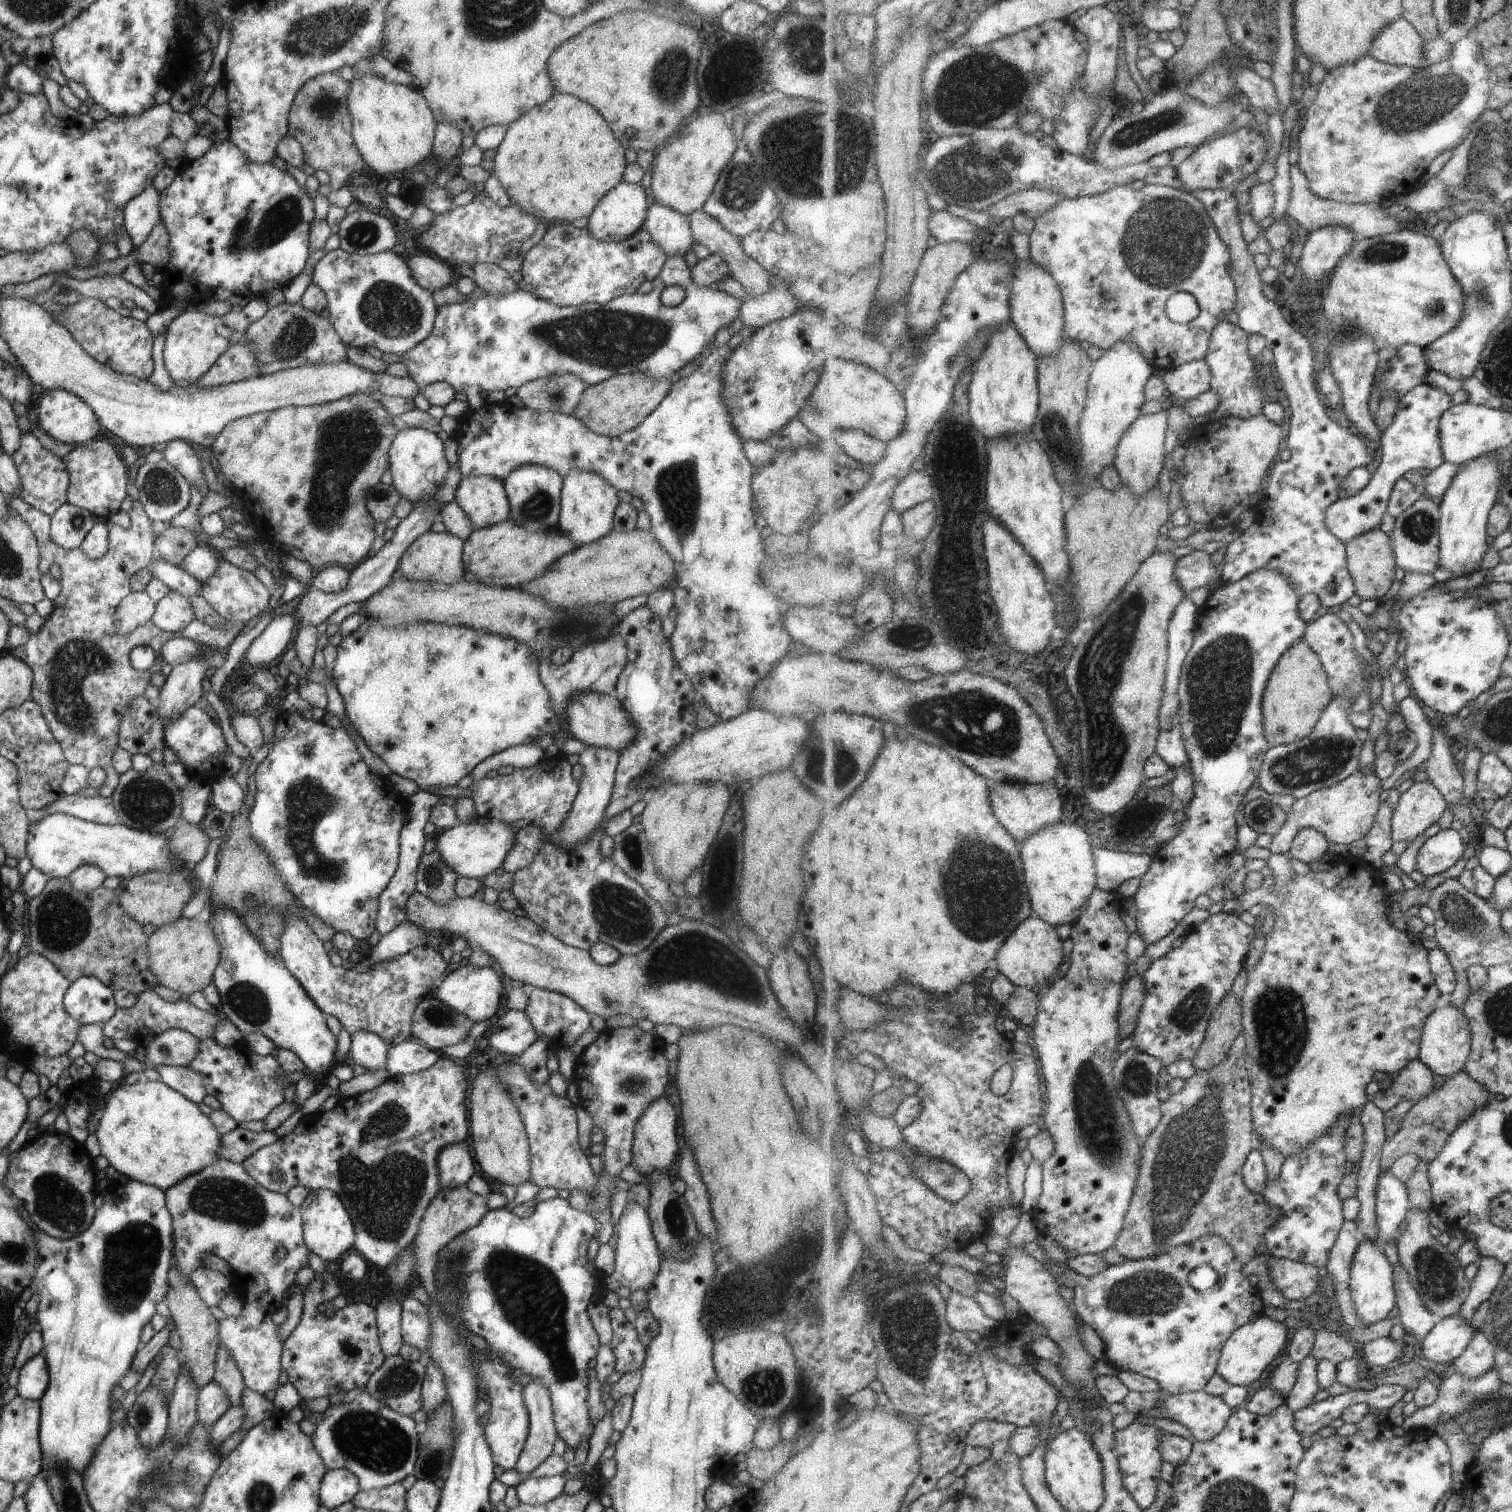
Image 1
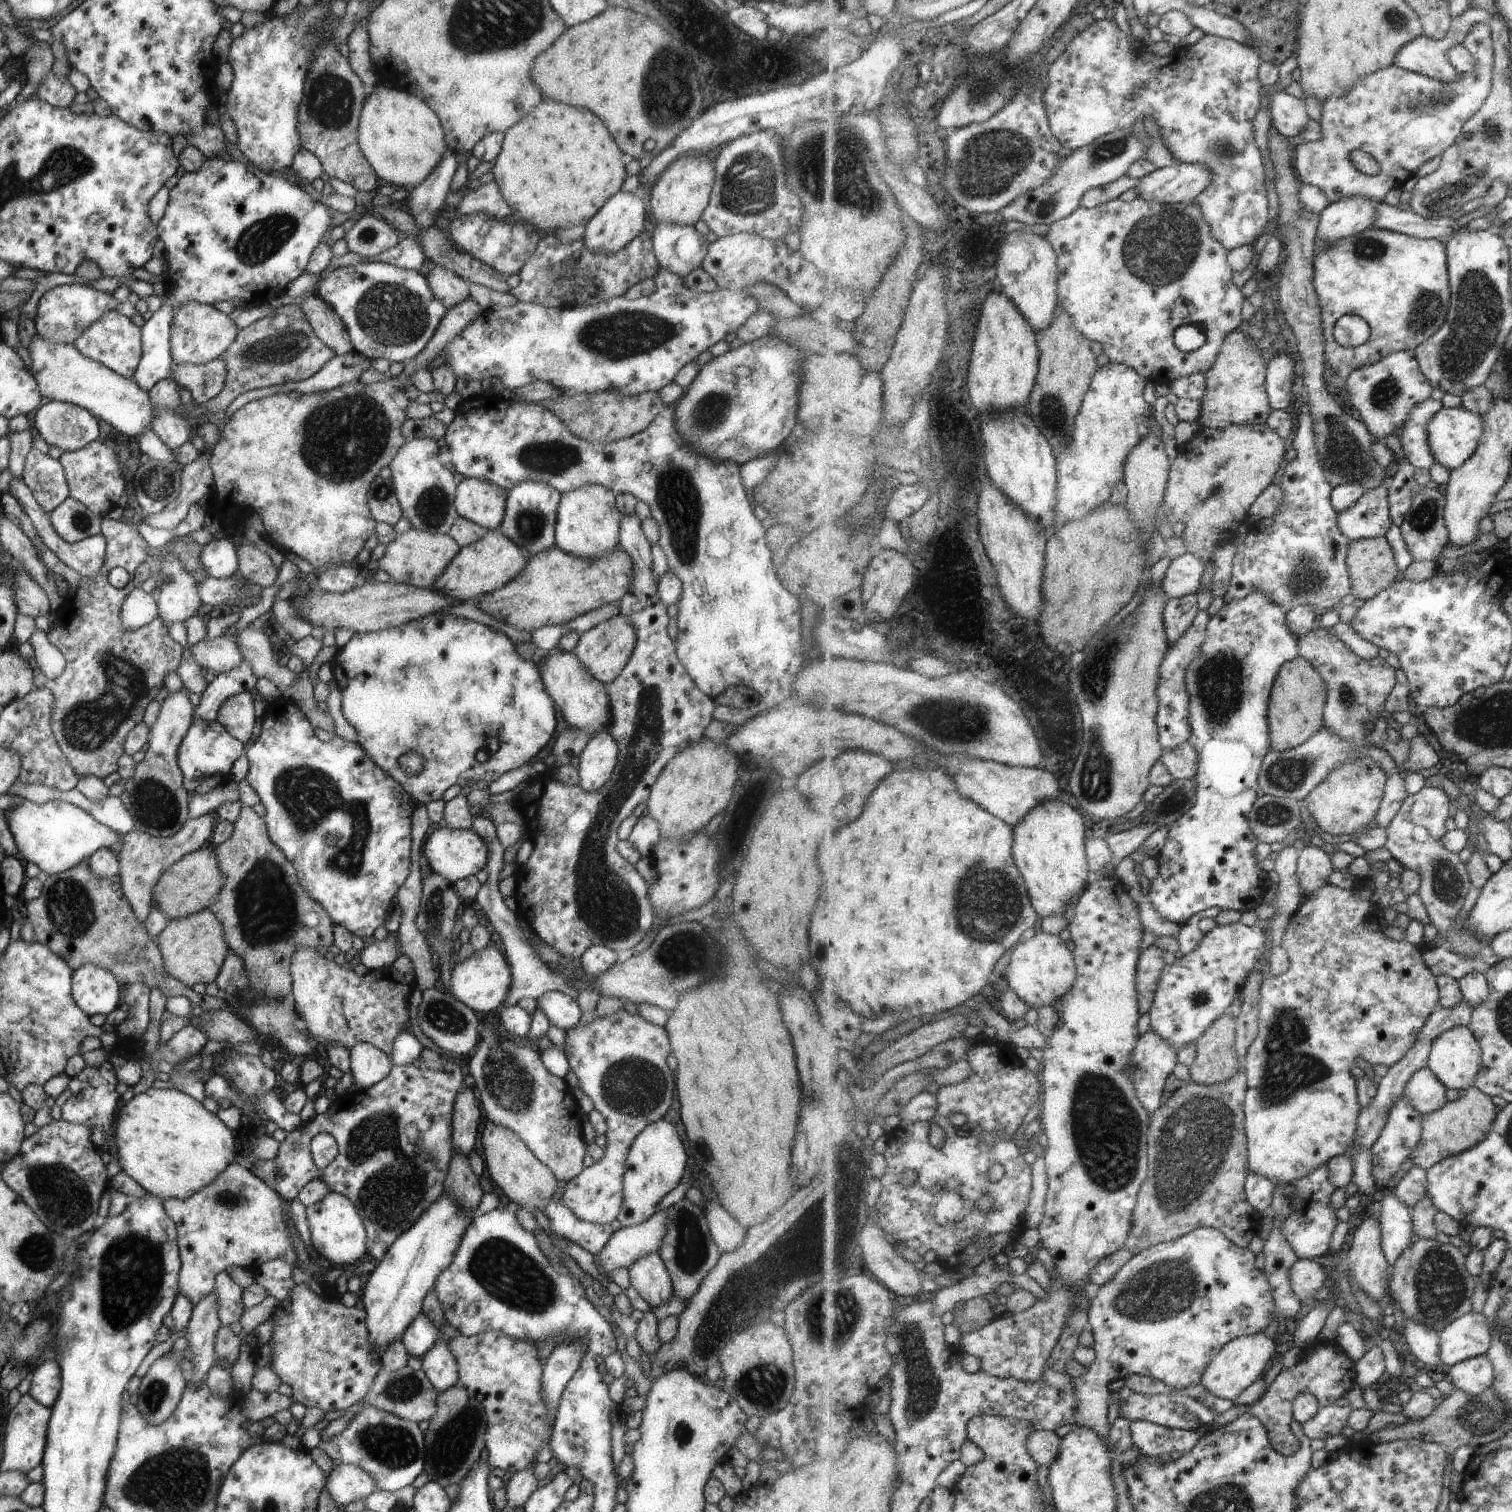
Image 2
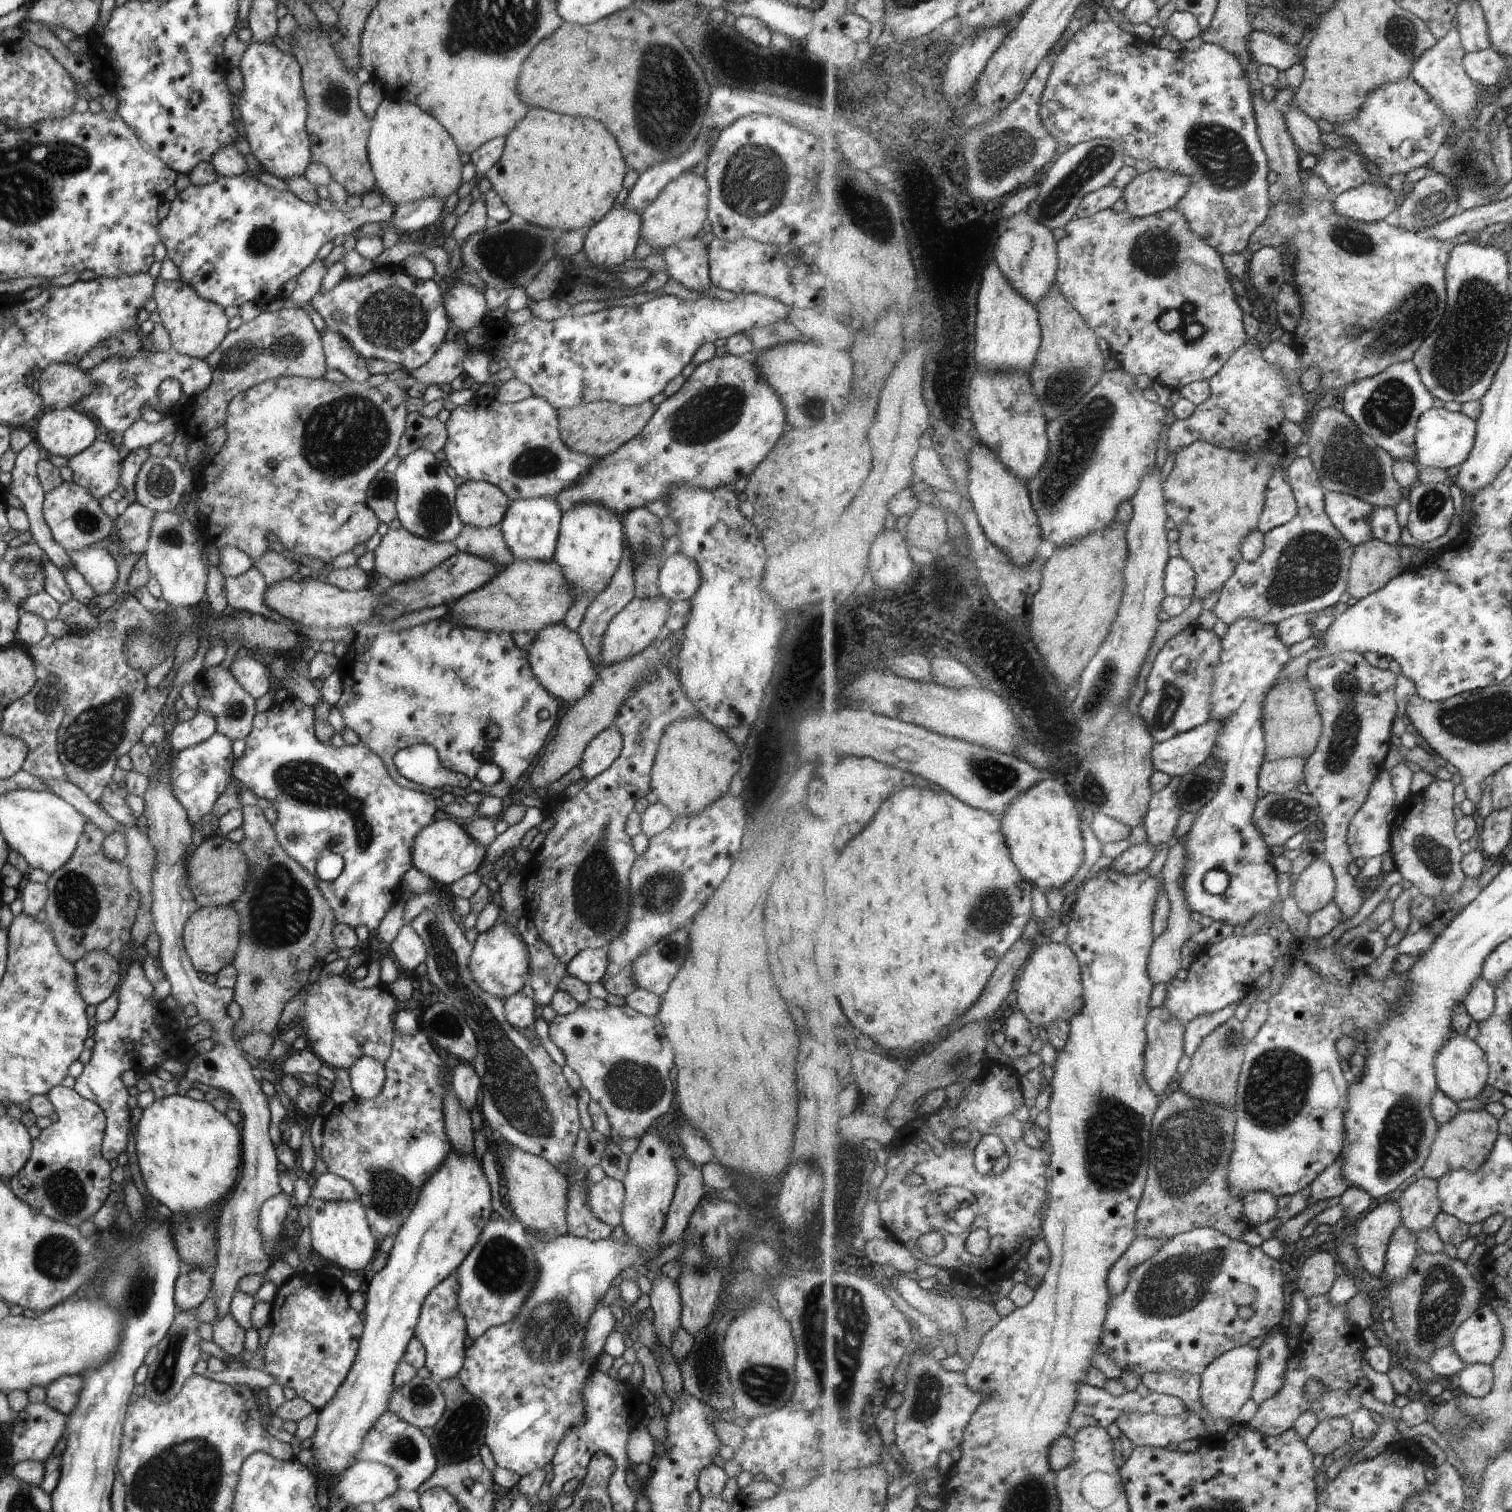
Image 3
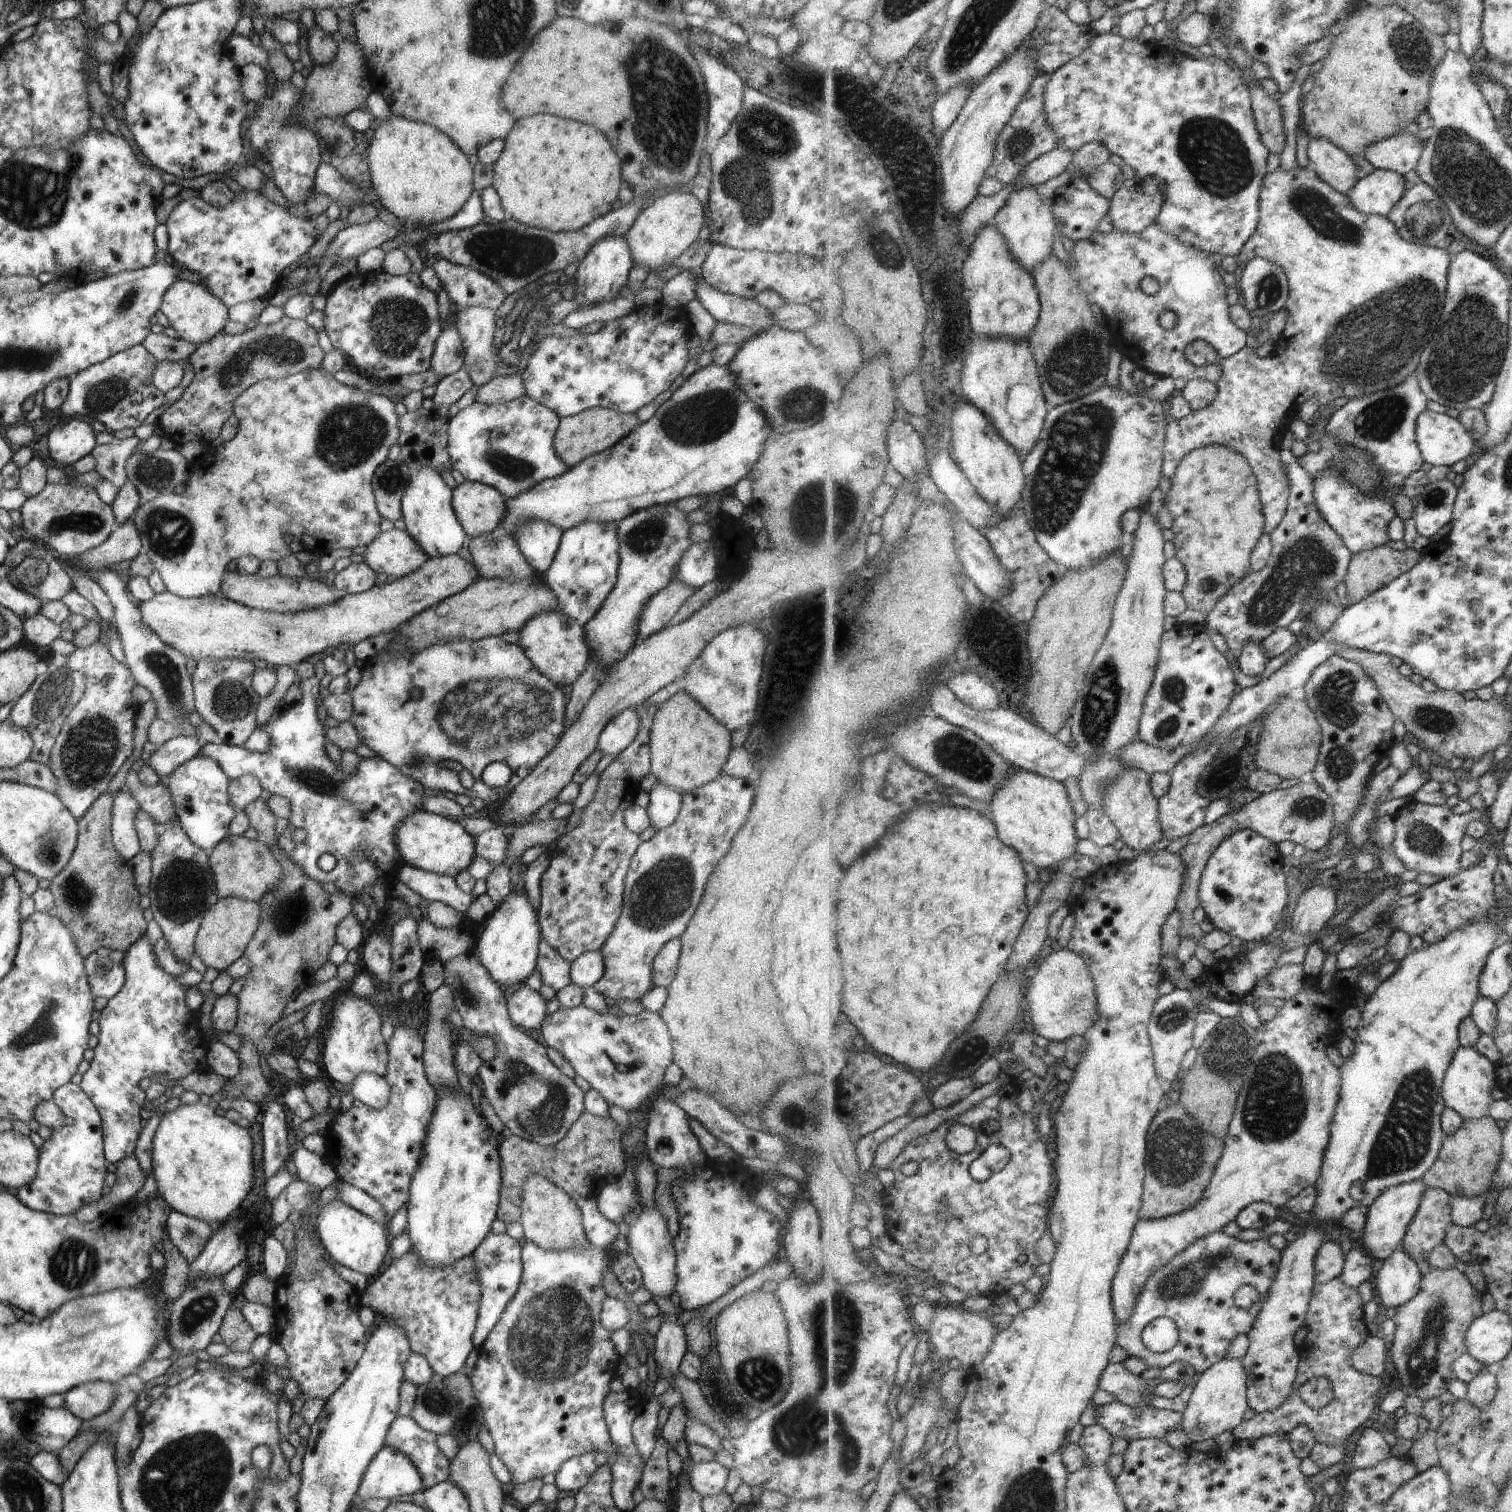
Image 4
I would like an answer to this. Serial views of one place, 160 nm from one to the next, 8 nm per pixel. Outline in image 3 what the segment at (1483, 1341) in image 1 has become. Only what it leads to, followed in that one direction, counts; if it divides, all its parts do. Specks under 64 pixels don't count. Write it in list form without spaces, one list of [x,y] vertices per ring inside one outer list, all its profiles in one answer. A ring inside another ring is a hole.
[[[1488,1364],[1467,1365],[1458,1374],[1460,1388],[1471,1397],[1486,1397],[1494,1387],[1494,1368]]]

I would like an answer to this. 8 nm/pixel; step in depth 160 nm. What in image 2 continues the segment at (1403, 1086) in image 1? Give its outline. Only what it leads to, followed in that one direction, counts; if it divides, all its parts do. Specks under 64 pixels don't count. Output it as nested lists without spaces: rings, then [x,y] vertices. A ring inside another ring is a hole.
[[[1429,1067],[1421,1068],[1407,1082],[1403,1094],[1421,1115],[1441,1110],[1447,1104],[1447,1088]]]

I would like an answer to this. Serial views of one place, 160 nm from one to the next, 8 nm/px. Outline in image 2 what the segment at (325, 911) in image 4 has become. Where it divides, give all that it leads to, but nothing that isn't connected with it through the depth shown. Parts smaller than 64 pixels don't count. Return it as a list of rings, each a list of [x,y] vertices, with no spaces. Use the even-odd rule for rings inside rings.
[[[240,806],[232,826],[231,836],[212,846],[221,884],[206,909],[219,920],[228,949],[243,960],[253,990],[267,998],[288,998],[292,992],[289,960],[295,946],[317,950],[330,947],[333,924],[321,906],[297,884],[291,862],[268,838],[263,818],[249,806]],[[307,912],[317,915],[315,926],[303,924],[301,918]]]

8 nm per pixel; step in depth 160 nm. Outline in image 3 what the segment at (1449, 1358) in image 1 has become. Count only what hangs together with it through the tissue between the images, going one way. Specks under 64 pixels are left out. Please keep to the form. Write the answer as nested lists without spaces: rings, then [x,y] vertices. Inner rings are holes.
[[[1483,1303],[1479,1310],[1476,1310],[1457,1329],[1452,1345],[1455,1347],[1460,1358],[1468,1364],[1488,1364],[1492,1365],[1504,1347],[1504,1328],[1500,1316],[1492,1309],[1492,1306]]]

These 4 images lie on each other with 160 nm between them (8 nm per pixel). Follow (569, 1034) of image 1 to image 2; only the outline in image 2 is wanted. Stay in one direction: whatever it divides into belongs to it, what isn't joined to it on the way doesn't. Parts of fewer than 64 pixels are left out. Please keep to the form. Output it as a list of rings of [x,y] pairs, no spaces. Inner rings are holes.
[[[550,991],[541,994],[535,1001],[536,1007],[545,1014],[549,1025],[563,1032],[571,1030],[580,1022],[579,1006],[571,996],[562,994],[560,991]]]

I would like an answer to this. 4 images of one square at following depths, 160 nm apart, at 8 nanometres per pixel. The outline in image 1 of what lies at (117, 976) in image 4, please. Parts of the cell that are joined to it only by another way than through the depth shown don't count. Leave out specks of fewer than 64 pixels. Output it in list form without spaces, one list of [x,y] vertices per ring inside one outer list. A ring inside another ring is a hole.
[[[92,976],[72,980],[62,998],[64,1011],[80,1025],[102,1022],[116,1011],[114,991]]]

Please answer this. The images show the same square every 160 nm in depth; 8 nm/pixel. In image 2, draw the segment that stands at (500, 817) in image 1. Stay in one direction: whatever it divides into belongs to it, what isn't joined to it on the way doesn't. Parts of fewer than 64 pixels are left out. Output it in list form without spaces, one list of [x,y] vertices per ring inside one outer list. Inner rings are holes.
[[[621,514],[617,542],[633,562],[633,578],[627,594],[618,600],[619,613],[635,630],[635,648],[627,664],[606,686],[609,696],[611,722],[607,732],[618,748],[616,763],[611,776],[595,792],[583,792],[579,785],[563,784],[553,777],[552,766],[541,766],[533,772],[529,782],[513,797],[513,803],[523,812],[533,849],[523,865],[517,866],[515,892],[515,916],[523,920],[530,931],[539,936],[552,950],[563,956],[581,956],[588,945],[603,945],[615,952],[636,946],[652,927],[653,908],[647,898],[648,884],[635,867],[625,861],[615,850],[618,841],[616,830],[619,823],[633,812],[637,804],[645,804],[651,787],[663,766],[675,758],[689,744],[701,740],[705,727],[712,719],[714,704],[691,680],[677,658],[674,642],[667,634],[666,606],[657,596],[655,580],[651,574],[650,544],[640,528],[639,518],[633,514]]]

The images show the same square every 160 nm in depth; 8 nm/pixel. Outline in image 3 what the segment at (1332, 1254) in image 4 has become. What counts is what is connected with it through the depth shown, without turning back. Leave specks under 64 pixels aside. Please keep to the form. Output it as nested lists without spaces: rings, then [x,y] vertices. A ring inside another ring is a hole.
[[[1317,1251],[1301,1267],[1297,1290],[1309,1300],[1311,1297],[1328,1295],[1338,1279],[1335,1258],[1326,1251]]]

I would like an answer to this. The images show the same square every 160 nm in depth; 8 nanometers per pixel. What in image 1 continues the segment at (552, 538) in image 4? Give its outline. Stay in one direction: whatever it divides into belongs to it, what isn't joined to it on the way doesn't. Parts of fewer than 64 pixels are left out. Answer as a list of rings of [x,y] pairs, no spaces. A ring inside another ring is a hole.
[[[521,465],[512,470],[502,483],[509,503],[507,519],[532,533],[556,528],[562,487],[562,476],[558,472],[539,465]]]

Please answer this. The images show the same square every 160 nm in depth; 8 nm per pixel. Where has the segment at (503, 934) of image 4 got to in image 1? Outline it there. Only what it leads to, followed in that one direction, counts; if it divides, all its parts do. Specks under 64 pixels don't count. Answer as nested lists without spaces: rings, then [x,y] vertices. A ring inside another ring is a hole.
[[[471,963],[461,964],[449,972],[436,986],[434,996],[444,1005],[450,1006],[455,1012],[463,1014],[472,1023],[487,1020],[497,1012],[499,998],[501,998],[501,978],[493,968],[484,966],[476,967]]]

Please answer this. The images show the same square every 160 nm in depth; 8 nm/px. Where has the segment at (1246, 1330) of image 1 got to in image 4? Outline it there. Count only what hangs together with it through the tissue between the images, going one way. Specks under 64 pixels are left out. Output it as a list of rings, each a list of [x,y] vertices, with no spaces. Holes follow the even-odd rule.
[[[1223,1359],[1200,1375],[1183,1411],[1181,1428],[1193,1442],[1217,1438],[1223,1432],[1232,1432],[1242,1424],[1243,1414],[1249,1408],[1247,1373],[1242,1359]]]

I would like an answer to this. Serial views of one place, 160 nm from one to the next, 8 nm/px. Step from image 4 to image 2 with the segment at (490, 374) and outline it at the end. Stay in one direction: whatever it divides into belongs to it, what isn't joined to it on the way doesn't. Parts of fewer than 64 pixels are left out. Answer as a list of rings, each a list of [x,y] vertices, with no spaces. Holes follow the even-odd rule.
[[[437,264],[428,266],[425,280],[427,280],[427,288],[431,290],[433,298],[441,303],[445,309],[459,304],[463,298],[470,296],[469,283],[463,282],[451,270],[441,268]]]

